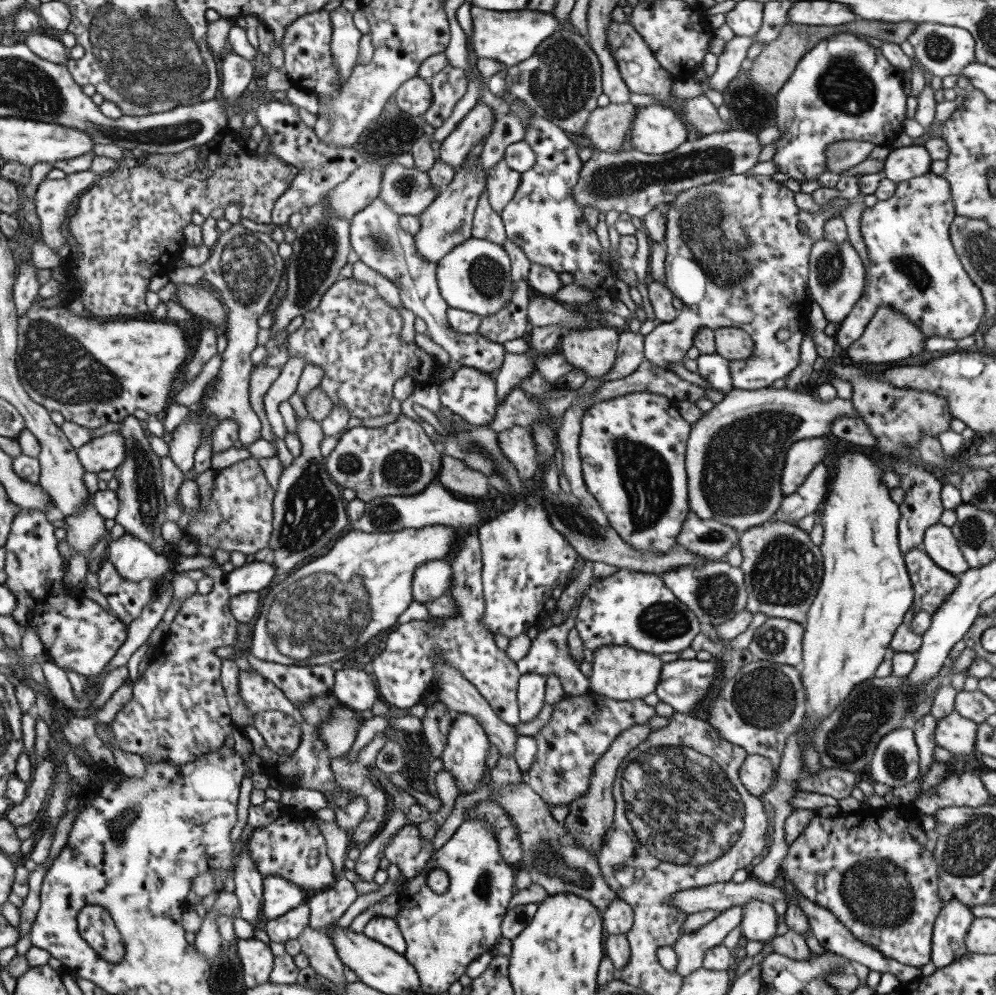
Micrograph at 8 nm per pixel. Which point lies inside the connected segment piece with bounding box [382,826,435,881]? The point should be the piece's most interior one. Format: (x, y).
(410, 853)

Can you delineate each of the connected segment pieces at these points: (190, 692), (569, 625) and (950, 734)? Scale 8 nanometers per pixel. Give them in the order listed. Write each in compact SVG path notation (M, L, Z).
M199 553L193 557L177 555L176 558L177 573L201 570L211 578L212 590L204 596L194 593L180 603L165 636L152 651L153 660L133 683L131 699L115 713L109 726L113 735L110 743L119 747L119 750L138 754L141 758L153 762L169 760L173 765L182 765L184 762L191 762L197 757L212 753L223 745L224 736L231 734L233 722L230 719L229 707L220 680L221 667L225 663L213 654L213 648L219 648L219 646L235 648L238 623L228 611L228 600L239 594L260 591L269 584L276 572L273 564L267 564L267 562L244 563L239 568L224 573L212 559L203 557Z
M580 601L574 602L563 624L559 626L552 625L550 628L547 628L547 630L540 631L531 639L527 654L516 662L519 675L535 673L540 674L539 676L545 676L545 678L555 675L559 678L559 684L561 684L564 694L569 696L581 696L581 694L587 694L587 692L590 691L589 680L578 669L578 665L572 661L568 653L566 639L568 632L575 626L575 616L577 615L579 603Z
M951 711L936 722L935 746L945 748L958 756L969 754L974 750L976 726L975 722Z

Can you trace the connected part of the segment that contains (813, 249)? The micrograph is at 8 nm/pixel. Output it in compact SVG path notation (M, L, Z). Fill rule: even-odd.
M821 238L810 246L806 286L811 294L812 302L817 303L827 322L832 322L837 326L853 308L862 294L863 271L861 260L847 239L835 244Z

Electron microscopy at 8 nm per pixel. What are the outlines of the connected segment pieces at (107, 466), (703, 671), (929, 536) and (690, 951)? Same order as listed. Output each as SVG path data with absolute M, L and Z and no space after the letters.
M117 432L93 437L75 450L85 472L114 471L124 459L124 442Z
M677 658L664 662L654 700L672 706L674 712L691 715L709 692L717 674L717 663L713 658L709 661Z
M941 523L932 524L925 529L918 549L948 574L960 576L968 571L956 538L950 528Z
M742 904L735 905L721 911L699 929L679 935L670 946L676 956L674 973L684 977L701 967L705 951L721 945L727 932L738 926L741 915Z

